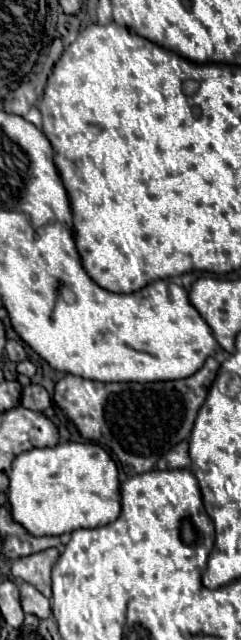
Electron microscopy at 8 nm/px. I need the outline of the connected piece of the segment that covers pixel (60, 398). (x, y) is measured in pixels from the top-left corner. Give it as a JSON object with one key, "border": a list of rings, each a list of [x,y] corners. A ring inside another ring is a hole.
{"border":[[[208,357],[202,369],[186,379],[156,383],[100,383],[67,374],[56,383],[54,405],[86,441],[106,447],[126,475],[138,475],[152,471],[170,447],[190,437],[198,407],[204,403],[218,367],[220,363]]]}

